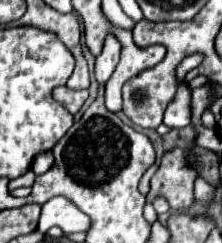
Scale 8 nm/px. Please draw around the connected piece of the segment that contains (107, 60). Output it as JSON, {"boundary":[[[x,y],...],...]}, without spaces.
{"boundary":[[[114,36],[106,38],[104,42],[104,50],[100,56],[96,56],[96,66],[94,66],[94,76],[98,80],[98,84],[106,84],[118,64],[120,58],[120,46],[118,40]]]}

